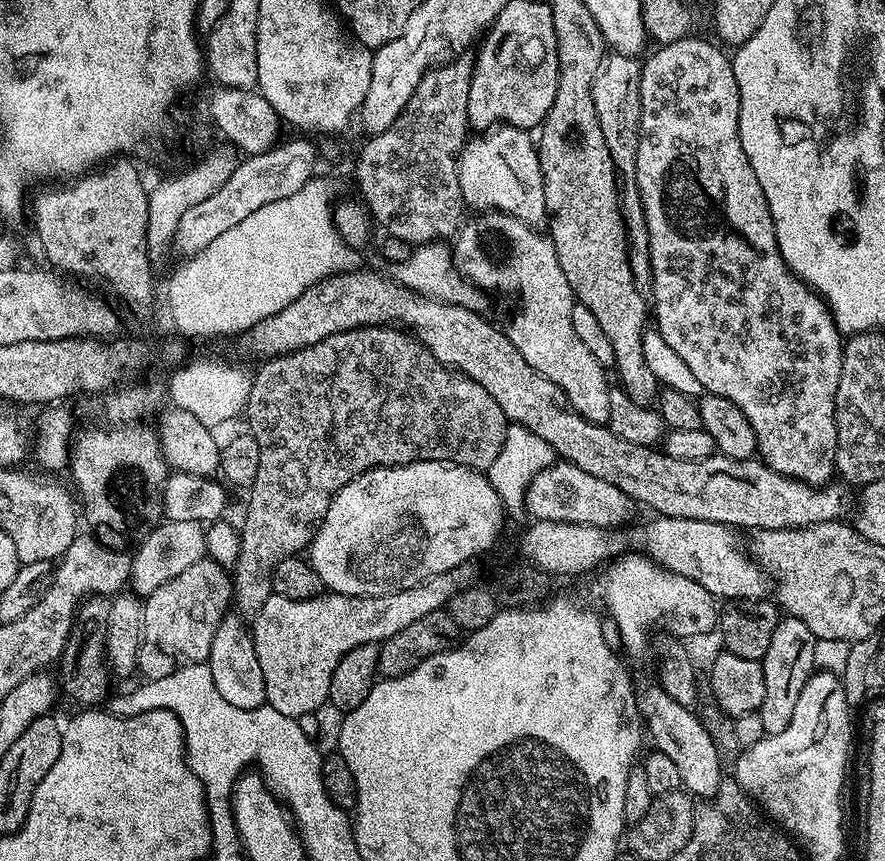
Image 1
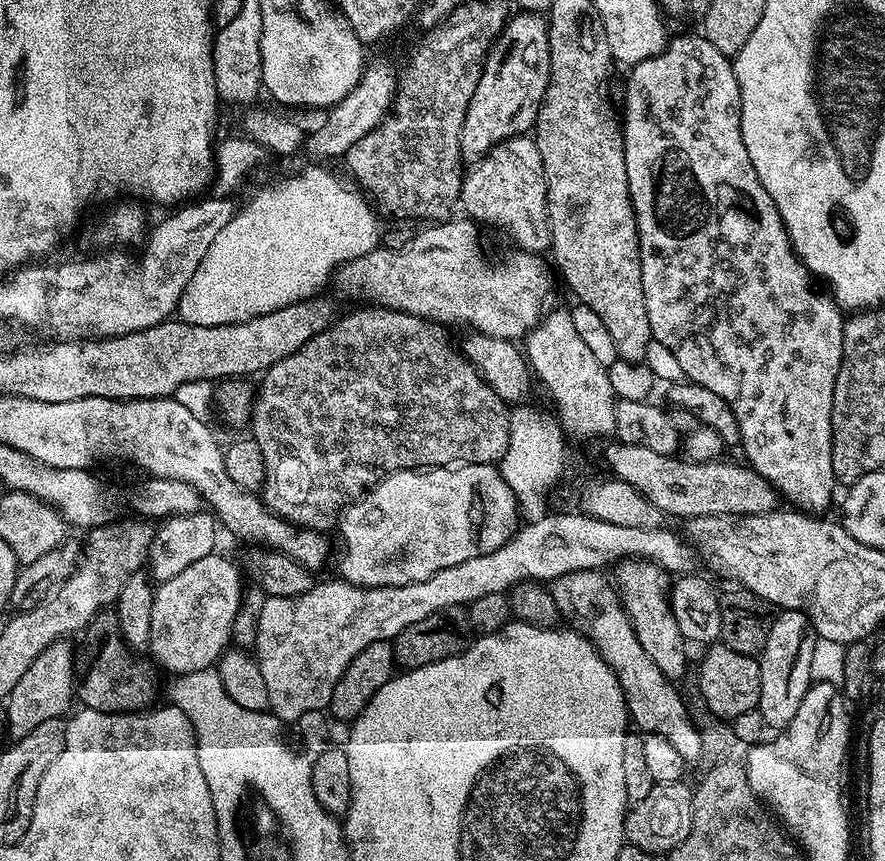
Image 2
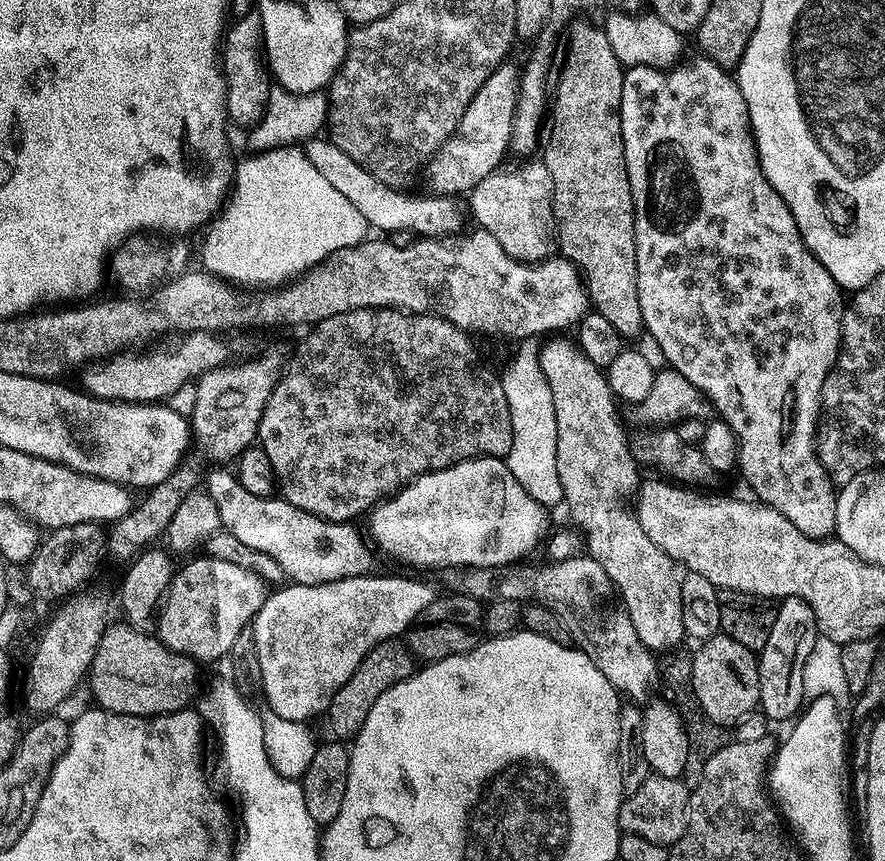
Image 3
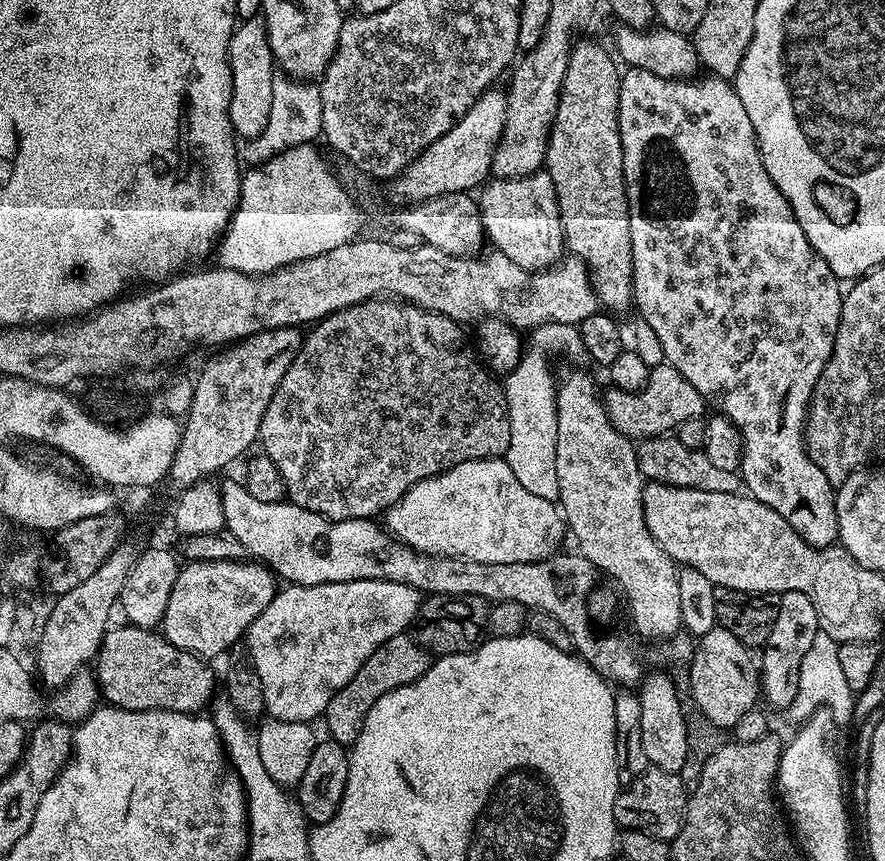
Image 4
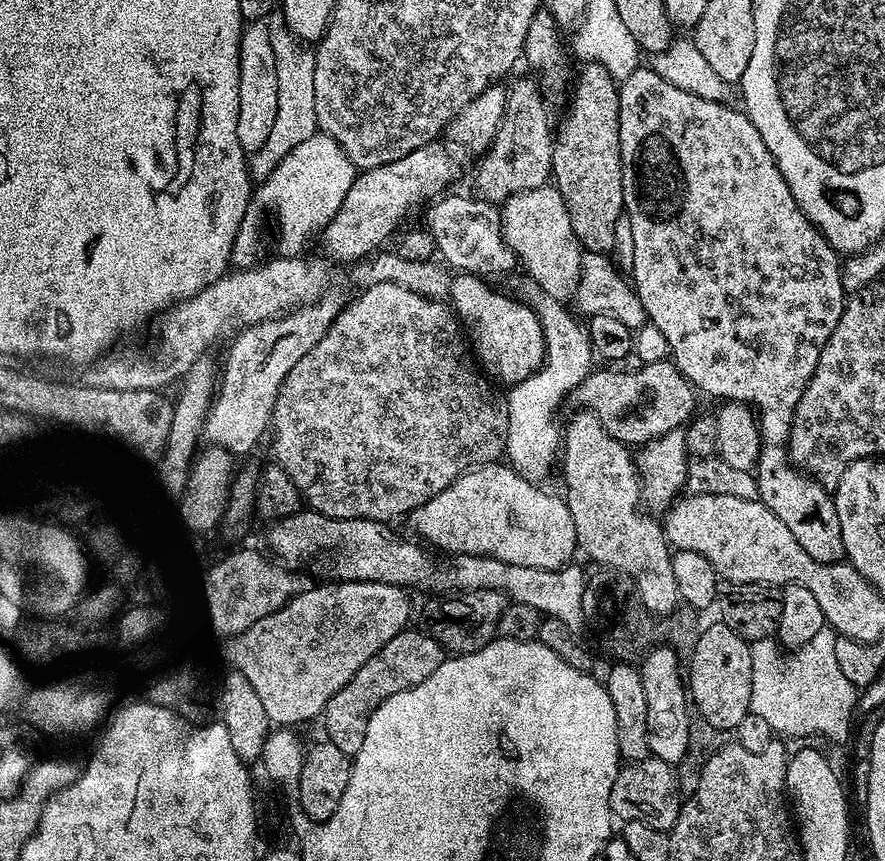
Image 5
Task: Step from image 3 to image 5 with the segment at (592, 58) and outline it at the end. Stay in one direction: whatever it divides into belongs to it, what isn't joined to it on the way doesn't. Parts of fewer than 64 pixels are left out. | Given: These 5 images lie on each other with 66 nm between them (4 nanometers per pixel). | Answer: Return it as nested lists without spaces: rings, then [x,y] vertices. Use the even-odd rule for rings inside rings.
[[[585,63],[580,77],[575,77],[571,89],[572,101],[568,104],[568,113],[564,121],[558,124],[552,142],[552,175],[554,186],[566,202],[570,214],[570,226],[580,240],[584,252],[611,253],[616,244],[616,227],[621,227],[624,211],[622,194],[622,162],[620,161],[620,139],[618,138],[618,114],[620,113],[620,90],[617,81],[613,80],[601,64]]]

